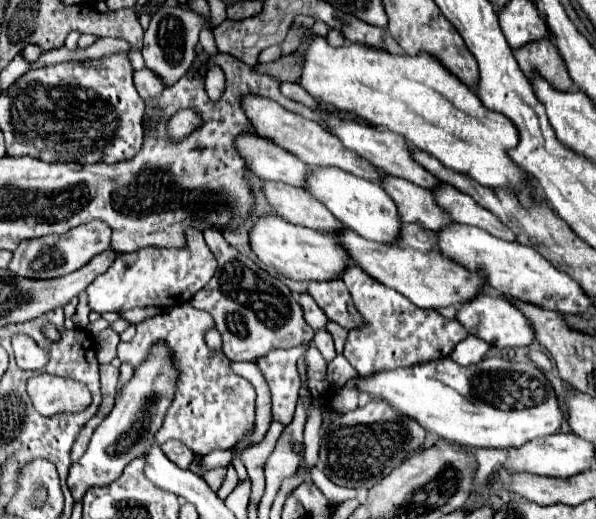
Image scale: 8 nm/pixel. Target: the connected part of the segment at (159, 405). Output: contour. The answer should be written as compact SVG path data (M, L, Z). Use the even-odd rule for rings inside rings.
M154 346L150 358L138 370L134 370L134 378L124 386L122 394L116 398L112 412L94 430L86 454L70 466L68 488L72 492L74 502L80 502L94 484L112 484L114 480L118 480L124 466L132 458L142 456L146 452L146 448L154 442L154 434L162 426L164 414L172 402L174 384L176 374L168 350L164 346Z

